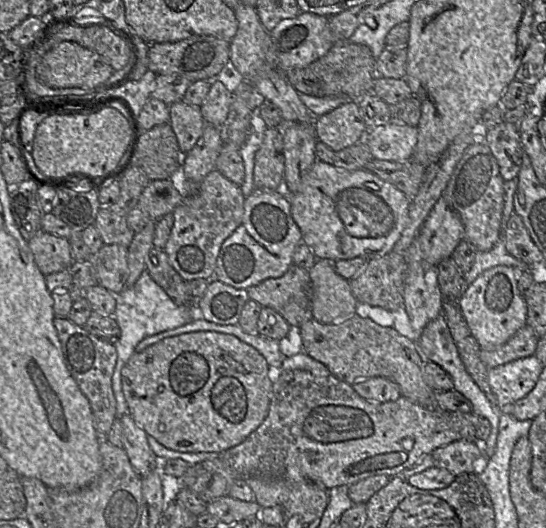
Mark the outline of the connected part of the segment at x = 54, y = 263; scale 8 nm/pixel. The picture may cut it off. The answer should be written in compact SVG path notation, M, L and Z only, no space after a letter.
M39 231L28 241L34 261L46 276L68 270L73 263L69 240L44 231Z

